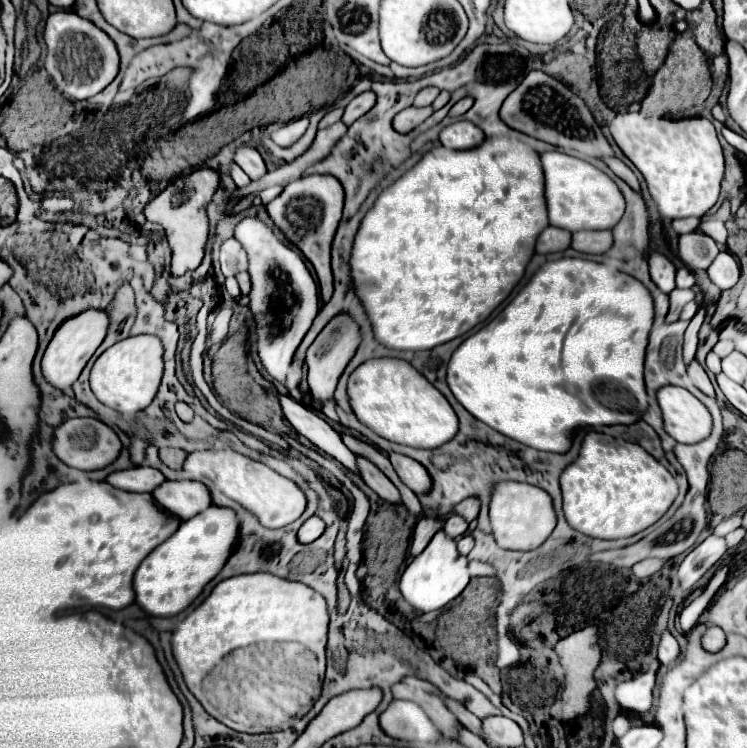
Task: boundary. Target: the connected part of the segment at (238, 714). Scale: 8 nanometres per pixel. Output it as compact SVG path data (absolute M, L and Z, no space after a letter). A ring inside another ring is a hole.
M266 572L242 574L218 582L208 598L172 630L172 652L188 690L210 716L238 732L250 732L250 726L276 730L290 718L304 716L320 696L326 671L326 630L326 600L318 592L302 582L290 582Z

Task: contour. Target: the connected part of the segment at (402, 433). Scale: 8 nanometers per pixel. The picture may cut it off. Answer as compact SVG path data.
M378 358L360 364L350 374L346 392L356 418L390 442L432 450L458 432L458 418L448 400L404 360Z

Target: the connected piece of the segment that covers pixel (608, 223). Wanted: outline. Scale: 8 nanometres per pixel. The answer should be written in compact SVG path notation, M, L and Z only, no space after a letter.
M542 152L540 164L546 180L546 206L552 226L568 232L578 230L610 230L624 214L624 198L618 186L592 164L562 152Z

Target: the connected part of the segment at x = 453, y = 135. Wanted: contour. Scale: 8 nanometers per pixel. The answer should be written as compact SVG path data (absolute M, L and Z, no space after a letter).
M468 120L454 122L440 132L440 144L452 150L468 150L478 146L484 140L484 132Z

